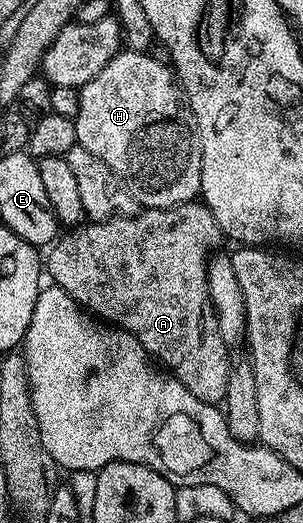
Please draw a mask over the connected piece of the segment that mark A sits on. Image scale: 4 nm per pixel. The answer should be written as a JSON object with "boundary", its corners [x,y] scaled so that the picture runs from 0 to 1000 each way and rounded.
{"boundary":[[[670,386],[594,388],[581,396],[492,396],[449,411],[281,424],[224,446],[215,457],[188,455],[155,482],[152,518],[172,524],[168,539],[231,560],[238,574],[281,595],[399,625],[406,633],[432,633],[505,688],[551,704],[578,725],[601,728],[640,759],[726,774],[736,772],[746,728],[759,721],[759,665],[719,637],[719,614],[680,541],[686,499],[723,474],[713,470],[726,457],[733,444],[719,423],[706,423],[700,402]]]}

